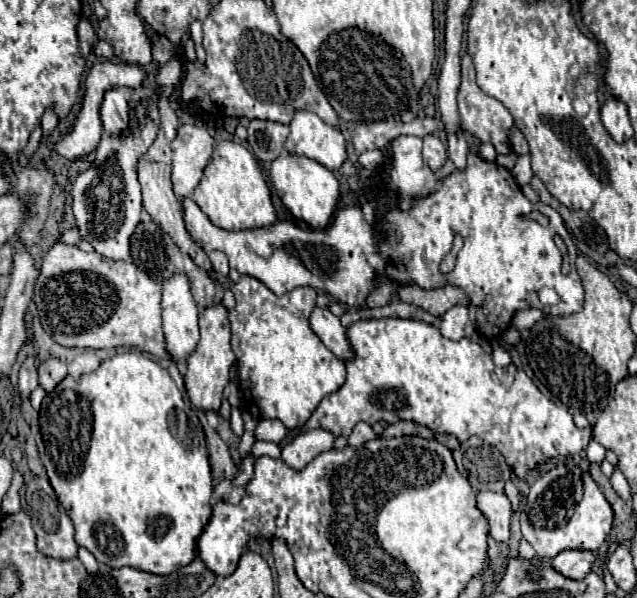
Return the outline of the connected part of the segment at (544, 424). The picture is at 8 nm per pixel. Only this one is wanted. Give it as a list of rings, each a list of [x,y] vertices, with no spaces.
[[[402,318],[360,320],[346,330],[346,338],[354,352],[354,356],[346,360],[348,378],[336,392],[318,404],[314,414],[304,424],[304,430],[322,426],[334,432],[334,436],[350,436],[358,422],[374,424],[384,420],[392,424],[398,420],[410,420],[428,426],[438,434],[454,434],[460,442],[468,440],[470,436],[482,436],[488,444],[502,452],[518,478],[524,478],[524,474],[528,474],[540,462],[540,458],[548,460],[554,456],[568,456],[588,446],[590,428],[578,430],[566,406],[556,406],[554,401],[546,398],[526,376],[526,372],[514,364],[506,368],[494,366],[492,356],[470,338],[454,342],[444,338],[438,326],[426,324],[422,320]]]

